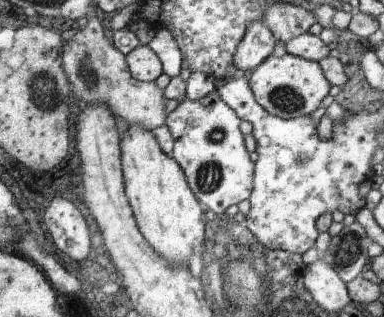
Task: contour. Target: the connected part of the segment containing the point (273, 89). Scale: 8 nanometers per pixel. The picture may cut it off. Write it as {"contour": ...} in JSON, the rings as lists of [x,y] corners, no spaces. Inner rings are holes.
{"contour":[[[287,52],[281,57],[270,54],[263,62],[260,62],[250,75],[249,85],[253,89],[257,103],[270,115],[281,119],[298,119],[298,117],[314,113],[318,105],[324,101],[330,89],[330,83],[326,81],[326,78],[324,68],[319,62]]]}

